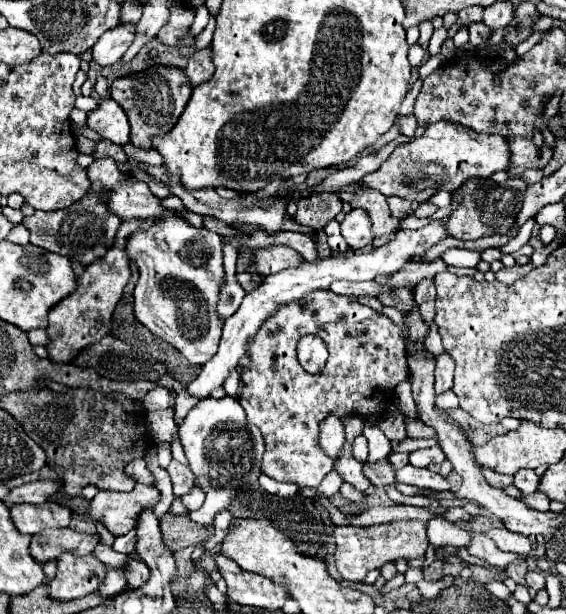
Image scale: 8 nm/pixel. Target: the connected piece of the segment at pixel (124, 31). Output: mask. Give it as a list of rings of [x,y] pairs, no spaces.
[[[132,22],[120,24],[104,32],[104,36],[100,36],[100,40],[92,46],[92,60],[100,66],[110,66],[118,62],[130,48],[134,38],[136,38],[136,24]]]

